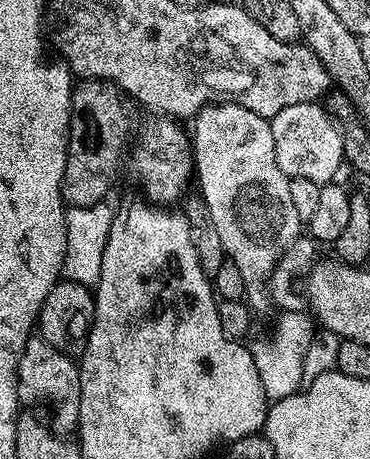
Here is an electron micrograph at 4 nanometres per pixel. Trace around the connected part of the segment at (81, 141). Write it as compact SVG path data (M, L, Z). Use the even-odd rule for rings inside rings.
M83 79L71 90L71 132L67 135L67 162L63 176L63 200L68 206L89 207L104 200L115 185L119 164L124 164L128 148L127 132L131 129L131 109L122 89L110 81Z

